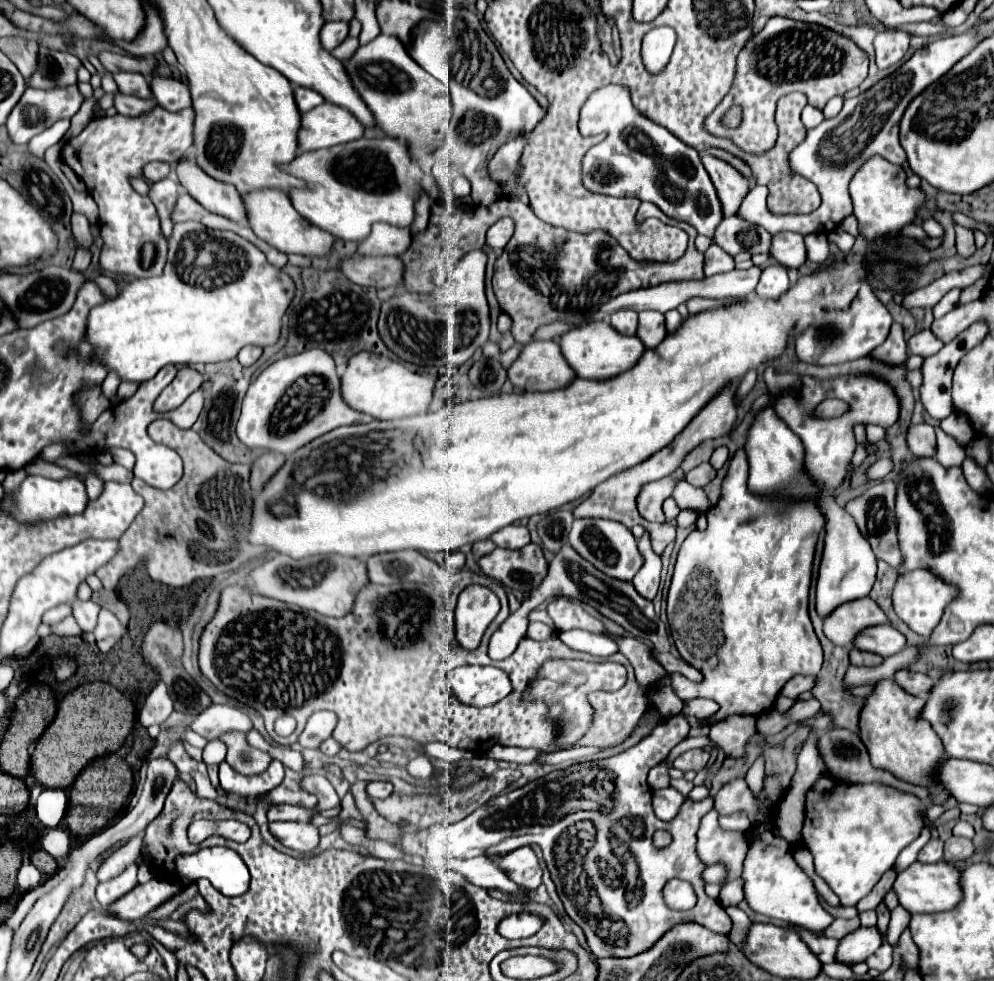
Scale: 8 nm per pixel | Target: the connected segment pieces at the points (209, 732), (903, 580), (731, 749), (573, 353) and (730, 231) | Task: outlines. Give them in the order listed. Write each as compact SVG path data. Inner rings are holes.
M210 705L190 723L190 729L202 735L206 741L216 739L226 731L250 731L252 721L246 713L232 705Z
M916 569L908 573L900 573L896 579L896 585L892 589L892 605L896 615L918 635L928 637L932 629L940 623L940 617L944 615L944 609L948 603L952 603L958 597L960 589L952 587L952 583L940 579L940 575L932 575L928 569Z
M732 715L732 719L720 719L720 723L710 723L710 739L716 741L728 757L742 757L744 743L754 735L756 717L752 715Z
M594 321L576 329L570 329L560 339L562 353L570 367L576 371L582 379L612 379L618 373L624 373L636 365L636 361L644 355L646 347L636 337L620 335L616 329L612 329L606 321Z
M732 215L724 219L714 235L716 243L730 253L732 257L740 251L754 253L770 253L772 235L766 233L762 227L756 227L754 223L744 223L738 215Z

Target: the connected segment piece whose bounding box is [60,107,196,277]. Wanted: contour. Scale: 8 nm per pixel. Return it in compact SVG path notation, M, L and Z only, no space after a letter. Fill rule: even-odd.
M156 107L150 115L142 117L94 117L80 135L72 137L60 151L60 159L74 169L84 181L88 193L100 209L100 229L104 249L100 253L100 265L112 273L124 273L132 277L160 275L166 263L166 237L160 231L160 219L154 203L134 191L130 179L144 177L142 169L152 161L176 163L194 137L194 109L188 107L178 113Z

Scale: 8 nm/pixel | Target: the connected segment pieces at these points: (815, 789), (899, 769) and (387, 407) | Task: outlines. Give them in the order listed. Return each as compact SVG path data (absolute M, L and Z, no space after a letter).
M822 775L806 793L806 811L802 825L802 843L808 841L808 851L814 857L816 875L822 877L830 889L840 897L842 905L856 905L866 897L880 877L894 867L898 853L910 845L924 829L924 811L928 803L916 799L908 791L896 791L894 787L884 787L884 783L854 783L840 781L832 775Z
M893 679L878 681L874 690L866 697L866 705L860 713L860 737L876 769L892 771L896 779L904 779L906 783L928 787L930 801L934 805L944 805L950 795L938 781L938 769L950 757L944 751L944 745L940 745L940 739L932 731L930 723L918 717L922 707L922 697L906 693Z
M362 351L360 355L354 355L348 363L346 373L342 375L344 401L350 403L352 409L368 413L380 421L426 413L434 401L434 391L436 391L436 383L430 377L412 373L402 363L390 357L374 355L366 351Z

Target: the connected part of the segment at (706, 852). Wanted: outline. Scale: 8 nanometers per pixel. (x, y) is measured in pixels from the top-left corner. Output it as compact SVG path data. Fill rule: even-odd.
M716 809L704 815L697 832L696 853L700 855L700 861L704 861L706 865L716 865L716 863L724 865L728 873L726 883L740 877L746 851L748 843L744 839L744 833L722 831L718 827Z

